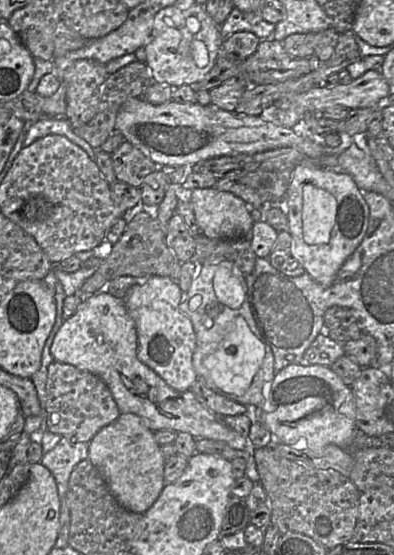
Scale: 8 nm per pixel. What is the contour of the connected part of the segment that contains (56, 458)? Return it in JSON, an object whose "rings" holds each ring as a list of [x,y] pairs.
{"rings":[[[62,437],[54,449],[43,455],[40,463],[53,474],[60,499],[66,499],[71,473],[80,462],[88,459],[88,449],[89,443]]]}

